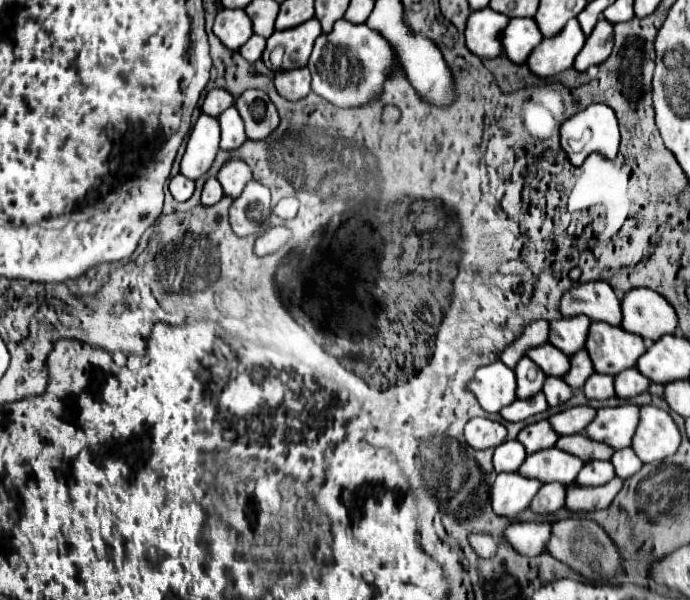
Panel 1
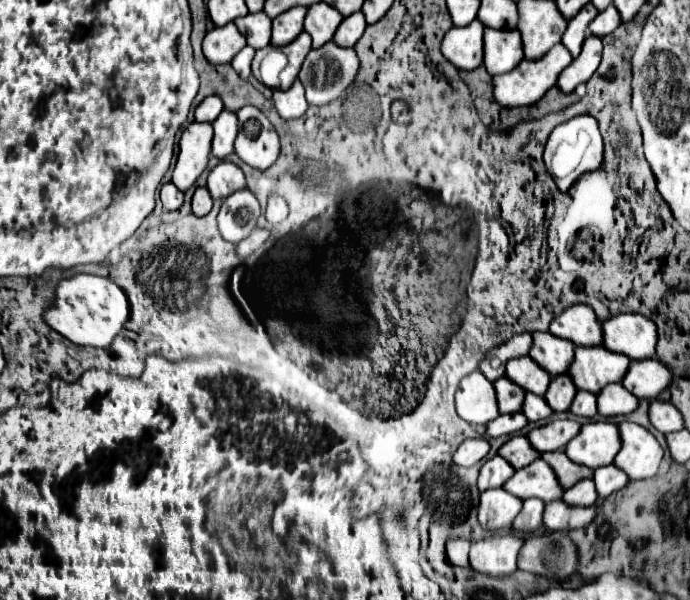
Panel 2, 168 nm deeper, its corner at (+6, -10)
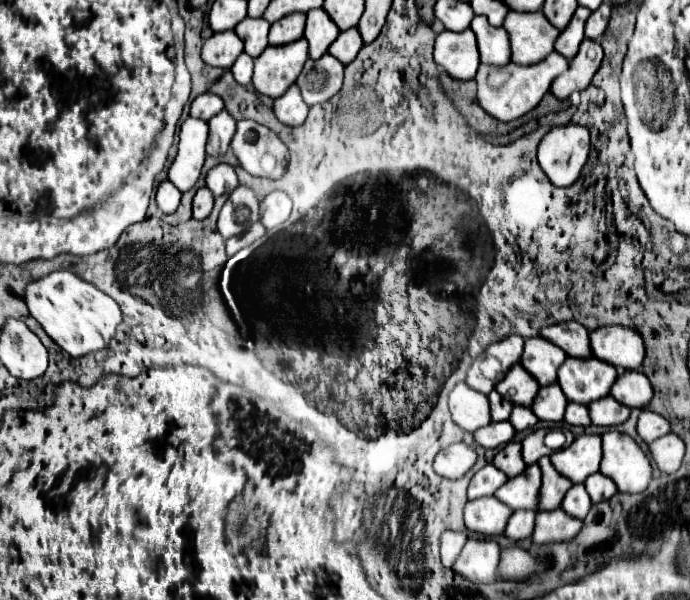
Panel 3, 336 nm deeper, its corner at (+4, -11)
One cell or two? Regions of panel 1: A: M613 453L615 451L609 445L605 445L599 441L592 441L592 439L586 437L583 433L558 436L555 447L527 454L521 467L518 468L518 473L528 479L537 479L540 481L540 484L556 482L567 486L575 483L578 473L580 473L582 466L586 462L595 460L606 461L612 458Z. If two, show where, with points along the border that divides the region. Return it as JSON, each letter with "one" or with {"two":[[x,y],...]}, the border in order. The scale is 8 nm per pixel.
{"A":{"two":[[555,445],[557,448],[577,456],[584,463]]}}

